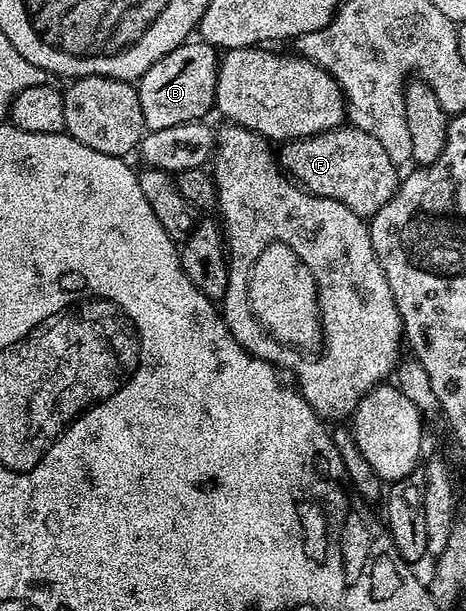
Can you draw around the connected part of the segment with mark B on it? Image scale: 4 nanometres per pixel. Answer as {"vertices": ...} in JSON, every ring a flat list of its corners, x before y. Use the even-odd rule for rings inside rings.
{"vertices":[[189,41,178,49,166,53,138,81,140,100,142,101,142,117,148,131,158,129,170,129,170,125,186,125,205,118,204,114,210,112,216,106,216,82,218,81,218,69,220,68,220,55,217,48,203,41]]}

